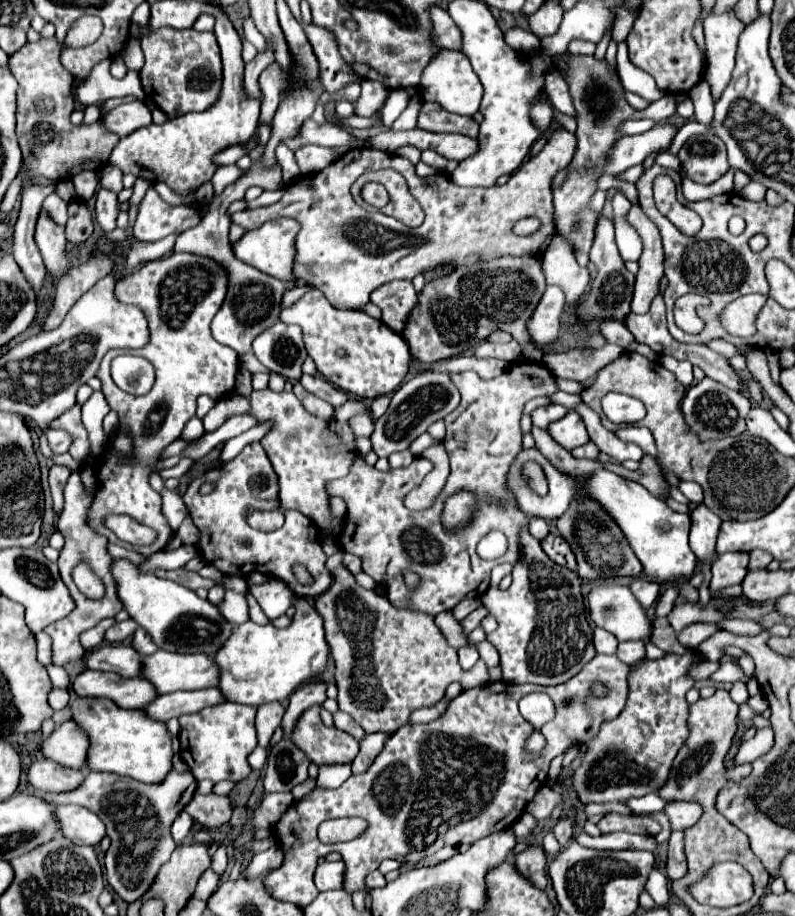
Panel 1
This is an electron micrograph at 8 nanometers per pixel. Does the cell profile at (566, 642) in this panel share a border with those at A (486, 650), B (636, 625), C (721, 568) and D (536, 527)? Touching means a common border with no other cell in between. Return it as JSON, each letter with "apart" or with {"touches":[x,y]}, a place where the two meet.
{"A":{"touches":[496,650]},"B":{"touches":[587,615]},"C":"apart","D":{"touches":[532,535]}}

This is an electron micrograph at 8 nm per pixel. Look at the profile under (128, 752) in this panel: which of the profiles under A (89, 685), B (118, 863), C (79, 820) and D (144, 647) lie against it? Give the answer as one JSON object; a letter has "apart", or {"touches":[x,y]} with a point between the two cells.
{"A":{"touches":[110,700]},"B":{"touches":[130,777]},"C":"apart","D":"apart"}

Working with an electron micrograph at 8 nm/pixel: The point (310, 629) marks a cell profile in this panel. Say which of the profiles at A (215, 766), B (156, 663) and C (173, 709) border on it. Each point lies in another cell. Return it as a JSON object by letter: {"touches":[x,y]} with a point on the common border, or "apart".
{"A":{"touches":[240,703]},"B":{"touches":[218,668]},"C":{"touches":[220,692]}}

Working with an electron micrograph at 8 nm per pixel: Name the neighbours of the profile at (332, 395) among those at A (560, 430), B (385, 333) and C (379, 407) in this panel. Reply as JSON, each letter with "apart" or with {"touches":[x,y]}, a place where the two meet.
{"A":"apart","B":{"touches":[332,383]},"C":"apart"}

